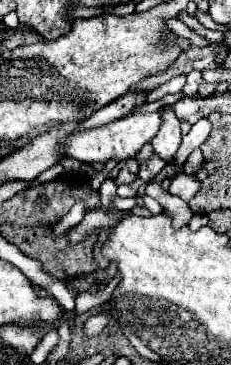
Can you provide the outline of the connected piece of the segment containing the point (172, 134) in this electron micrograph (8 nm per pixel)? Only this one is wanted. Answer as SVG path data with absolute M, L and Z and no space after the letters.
M167 111L163 113L163 123L161 129L157 131L157 135L151 139L153 151L163 157L163 161L171 163L179 145L181 145L181 129L179 129L179 119Z

